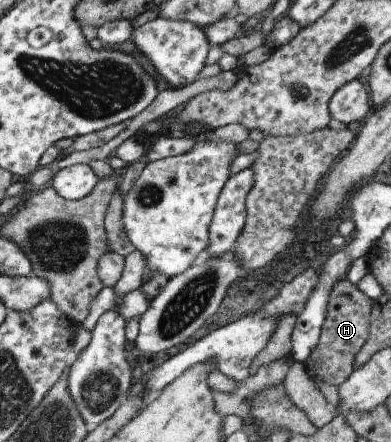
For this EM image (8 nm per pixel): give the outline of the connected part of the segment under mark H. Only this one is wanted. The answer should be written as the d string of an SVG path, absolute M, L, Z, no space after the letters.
M346 277L333 285L321 337L305 363L309 377L316 384L327 383L338 388L351 375L355 368L356 355L369 337L370 315L375 302L361 293Z

